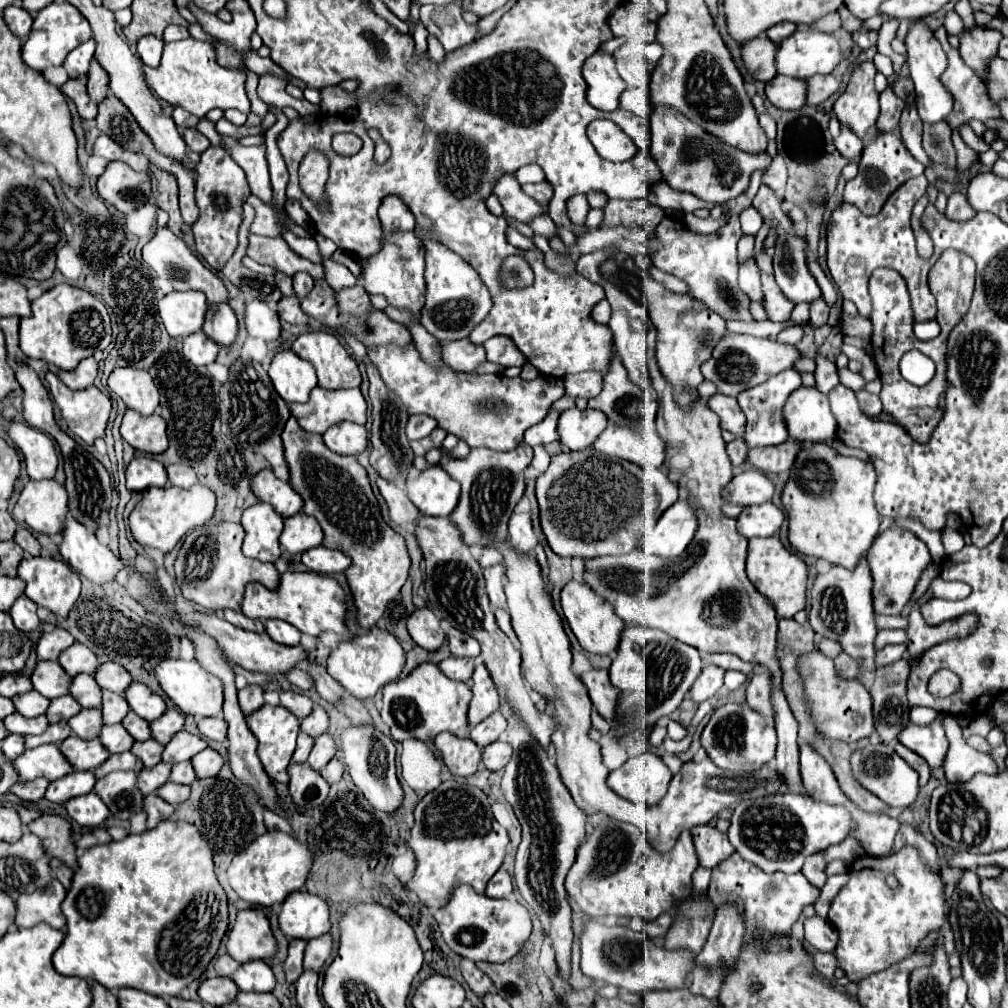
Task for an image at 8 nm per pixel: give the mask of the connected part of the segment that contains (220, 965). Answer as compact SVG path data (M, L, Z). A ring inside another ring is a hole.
M228 954L226 956L218 956L214 960L214 970L216 970L218 976L232 976L238 968L240 968L240 964L236 960L232 960Z

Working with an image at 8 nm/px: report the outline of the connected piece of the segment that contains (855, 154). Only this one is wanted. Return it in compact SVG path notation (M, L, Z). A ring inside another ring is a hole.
M842 126L840 130L840 136L834 140L836 148L840 154L846 154L850 162L858 162L860 160L860 154L862 154L862 140L852 134L852 130L848 126Z

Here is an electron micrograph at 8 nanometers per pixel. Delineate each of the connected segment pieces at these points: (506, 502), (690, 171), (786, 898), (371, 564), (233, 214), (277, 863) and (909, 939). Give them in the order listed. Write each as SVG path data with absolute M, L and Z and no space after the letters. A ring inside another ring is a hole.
M524 442L508 452L474 448L466 458L460 460L454 460L448 456L448 452L444 452L444 458L440 460L442 468L462 484L460 502L450 518L460 528L464 542L496 546L496 542L508 536L508 518L524 494L524 470L532 462L532 456L532 448Z
M656 106L652 110L652 156L656 158L666 184L676 190L692 192L712 204L724 204L740 196L748 190L750 176L758 170L766 170L772 162L768 152L748 154L732 148L668 106Z
M740 854L728 856L724 862L720 862L712 870L712 900L716 906L720 902L736 900L740 904L740 910L746 916L746 940L752 936L760 934L760 930L772 930L772 932L788 932L792 924L800 918L802 910L808 904L814 904L820 896L820 890L812 886L802 872L796 874L784 874L784 872L774 872L768 874L754 866L752 862L740 858Z
M294 416L286 422L282 444L290 470L290 484L304 500L302 512L318 520L324 530L322 544L326 548L338 548L352 558L346 578L358 608L358 622L364 628L372 628L408 578L410 556L406 552L406 540L384 522L368 474L354 456L334 454L326 448L320 434L302 430Z
M210 146L206 152L202 152L200 164L196 166L196 174L198 174L196 204L200 208L200 218L192 226L196 250L200 256L202 256L202 250L206 252L204 258L208 260L210 268L222 270L222 266L228 262L228 258L234 254L238 246L238 228L242 224L242 204L252 192L248 188L246 174L232 160L232 156L222 148Z
M274 830L262 834L246 850L236 854L228 868L228 882L242 900L258 906L272 906L276 902L284 902L284 898L294 890L300 890L310 868L312 852L308 850L308 846L286 832Z
M904 846L894 854L894 864L890 858L860 858L850 864L850 880L834 898L828 920L840 934L834 952L838 966L846 970L846 976L852 982L856 982L914 956L922 938L942 926L944 882L924 866L914 846ZM888 872L894 872L898 878L896 888L886 884Z

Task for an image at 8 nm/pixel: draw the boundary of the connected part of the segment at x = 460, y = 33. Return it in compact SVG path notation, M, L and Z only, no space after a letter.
M424 4L420 8L420 20L426 26L428 34L436 34L436 38L444 44L446 52L470 44L478 34L476 24L464 22L458 4L450 4L450 6Z

